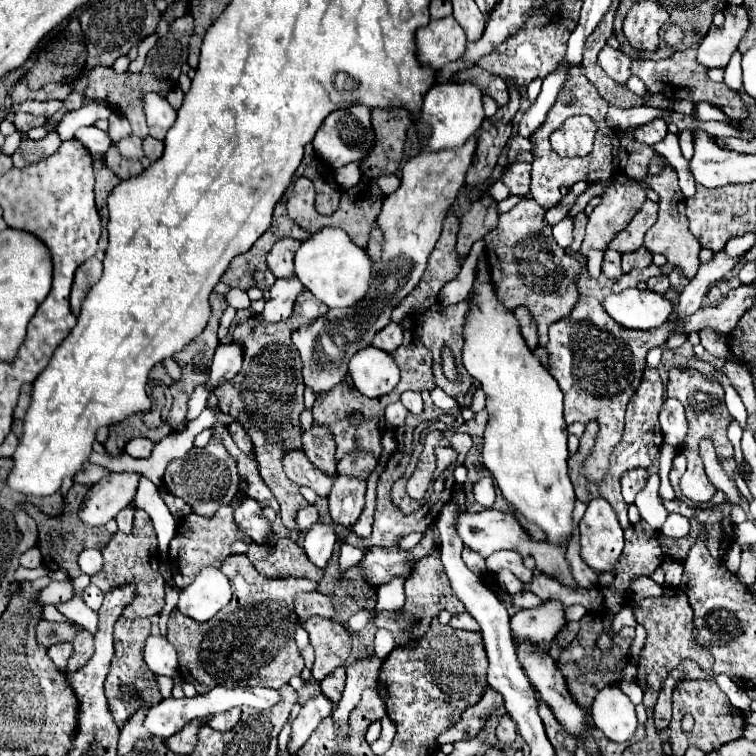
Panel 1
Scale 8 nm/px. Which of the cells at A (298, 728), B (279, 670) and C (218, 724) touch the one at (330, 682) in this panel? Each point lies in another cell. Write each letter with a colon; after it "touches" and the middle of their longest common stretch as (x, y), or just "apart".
A: touches (328, 699)
B: apart
C: apart

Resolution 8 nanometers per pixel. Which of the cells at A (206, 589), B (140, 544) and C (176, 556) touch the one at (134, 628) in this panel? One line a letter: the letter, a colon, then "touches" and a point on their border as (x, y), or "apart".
A: apart
B: touches (134, 618)
C: apart

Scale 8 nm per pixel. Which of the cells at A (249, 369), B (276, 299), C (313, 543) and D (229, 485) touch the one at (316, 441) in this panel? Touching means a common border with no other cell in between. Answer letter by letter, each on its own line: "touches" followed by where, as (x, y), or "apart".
A: touches (300, 440)
B: apart
C: apart
D: apart

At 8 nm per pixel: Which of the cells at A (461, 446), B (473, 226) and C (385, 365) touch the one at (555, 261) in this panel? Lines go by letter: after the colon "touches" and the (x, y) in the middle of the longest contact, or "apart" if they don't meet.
A: apart
B: touches (493, 229)
C: apart

